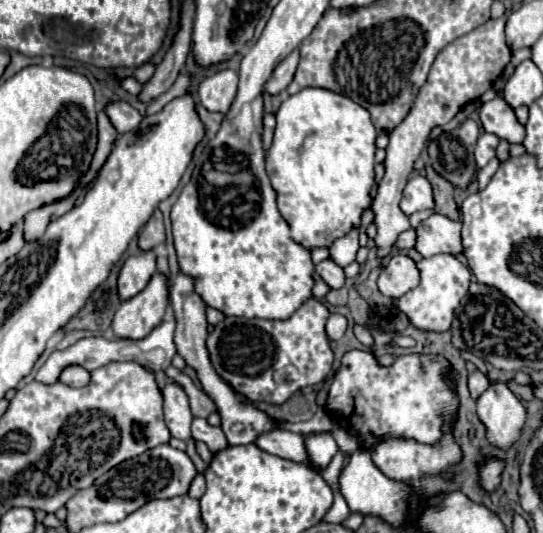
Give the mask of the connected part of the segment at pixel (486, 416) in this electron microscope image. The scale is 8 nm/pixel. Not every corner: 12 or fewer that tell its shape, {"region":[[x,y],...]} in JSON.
{"region":[[490,382],[476,400],[488,440],[518,440],[526,408],[506,382]]}

